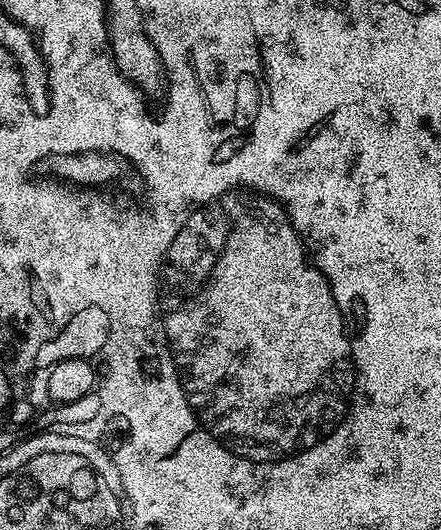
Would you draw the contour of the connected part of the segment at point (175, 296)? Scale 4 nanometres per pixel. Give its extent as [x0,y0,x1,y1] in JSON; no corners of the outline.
[162,191,356,463]

